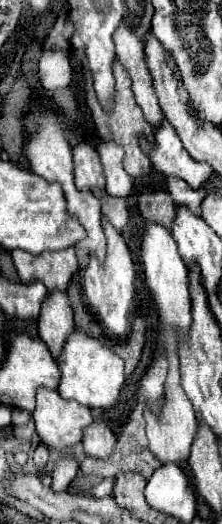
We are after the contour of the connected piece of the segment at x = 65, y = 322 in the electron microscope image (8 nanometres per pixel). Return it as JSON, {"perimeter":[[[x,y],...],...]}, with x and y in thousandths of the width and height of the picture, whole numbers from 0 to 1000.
{"perimeter":[[[270,555],[225,559],[189,582],[189,601],[171,605],[171,635],[180,647],[216,658],[243,685],[261,685],[261,677],[279,674],[279,662],[324,632],[333,609],[306,563]]]}

